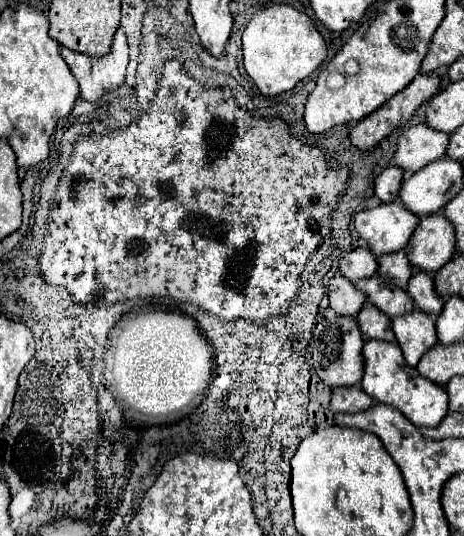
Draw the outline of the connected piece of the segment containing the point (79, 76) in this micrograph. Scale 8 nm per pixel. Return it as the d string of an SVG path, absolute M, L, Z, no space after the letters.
M119 28L113 38L113 48L107 56L89 58L85 54L77 54L69 48L61 48L61 56L71 68L75 80L81 88L81 98L87 102L99 102L103 94L125 84L125 68L127 68L127 38Z

